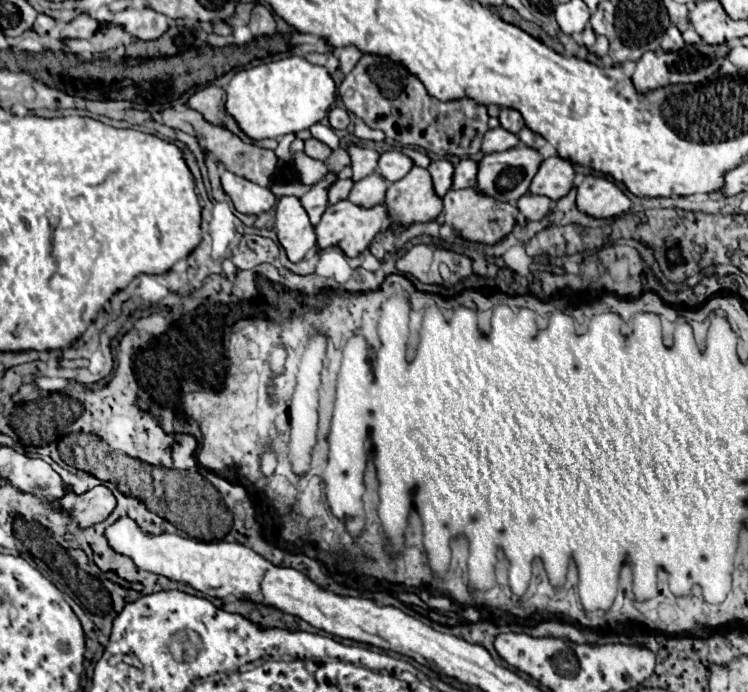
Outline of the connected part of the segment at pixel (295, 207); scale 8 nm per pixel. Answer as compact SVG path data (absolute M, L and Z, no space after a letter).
M294 196L280 198L276 206L276 224L274 224L278 244L286 250L290 262L300 262L308 252L316 248L314 226L308 220L300 200Z

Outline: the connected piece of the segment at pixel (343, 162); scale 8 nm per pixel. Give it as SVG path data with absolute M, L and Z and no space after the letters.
M338 148L338 150L334 150L332 154L330 154L330 158L326 160L326 168L330 170L330 172L334 172L334 174L338 174L344 166L348 166L350 164L350 156L348 156L348 152L344 150L344 148Z

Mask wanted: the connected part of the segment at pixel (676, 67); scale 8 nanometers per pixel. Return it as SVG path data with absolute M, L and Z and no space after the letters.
M698 44L698 46L684 46L680 52L646 52L638 62L636 70L632 74L632 84L636 92L646 94L670 84L698 84L710 78L726 58L728 48L722 46L710 46L710 44Z

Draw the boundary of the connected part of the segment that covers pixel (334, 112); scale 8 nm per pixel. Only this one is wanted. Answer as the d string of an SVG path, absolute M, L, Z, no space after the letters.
M336 106L329 111L328 119L333 129L346 129L350 123L347 110Z

